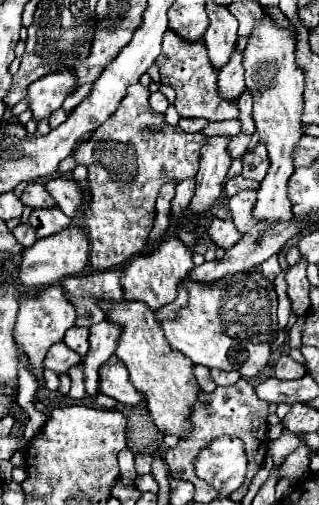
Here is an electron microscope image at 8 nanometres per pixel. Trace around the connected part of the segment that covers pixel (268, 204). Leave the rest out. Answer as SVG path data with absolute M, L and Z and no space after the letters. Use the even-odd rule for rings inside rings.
M265 17L263 21L257 23L257 27L251 33L251 39L245 47L245 83L247 87L253 91L253 119L255 119L255 127L259 131L261 141L265 141L267 145L267 153L269 153L269 171L265 175L265 179L259 185L257 191L257 203L253 207L253 217L261 223L281 223L281 221L291 221L293 219L293 205L289 201L289 193L287 193L287 183L289 177L295 173L295 165L293 165L293 153L299 147L299 139L303 137L301 133L301 111L303 111L303 71L295 67L295 39L289 31L279 29L269 17Z

